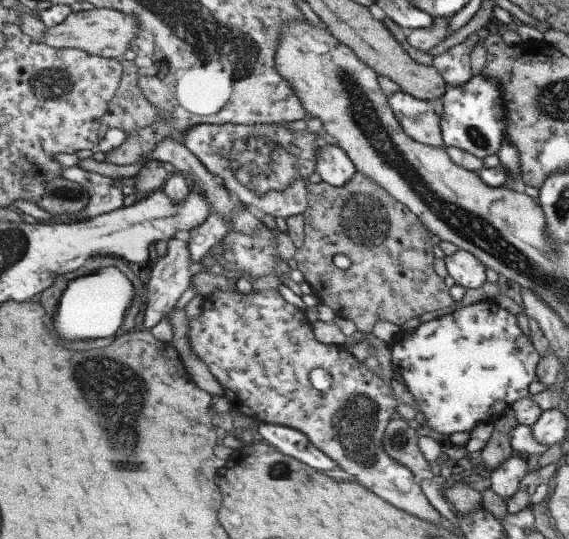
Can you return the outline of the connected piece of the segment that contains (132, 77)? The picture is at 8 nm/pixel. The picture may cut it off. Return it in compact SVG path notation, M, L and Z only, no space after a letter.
M123 60L124 66L121 87L116 96L109 102L109 110L101 124L101 138L110 128L119 128L125 132L136 132L150 126L160 116L160 109L150 104L138 86L141 77L138 66L132 60Z

